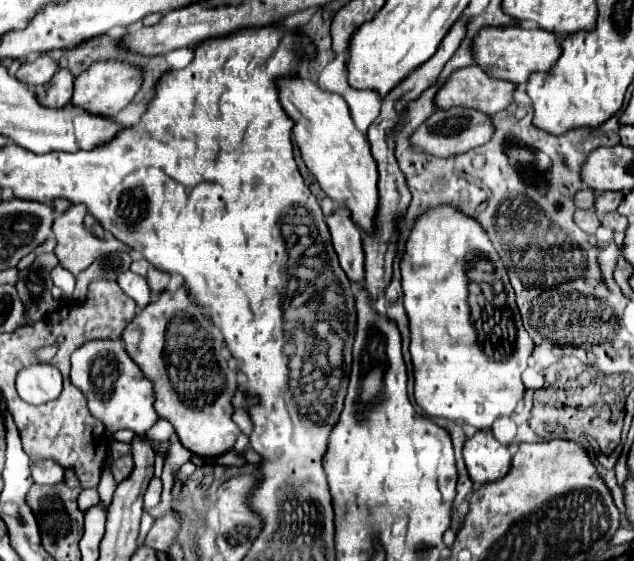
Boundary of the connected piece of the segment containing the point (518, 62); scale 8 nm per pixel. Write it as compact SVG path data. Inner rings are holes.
M517 25L507 27L483 27L479 35L473 37L473 63L479 65L489 77L505 79L521 85L535 71L549 71L553 63L561 57L559 41L553 33L545 29L521 29Z

